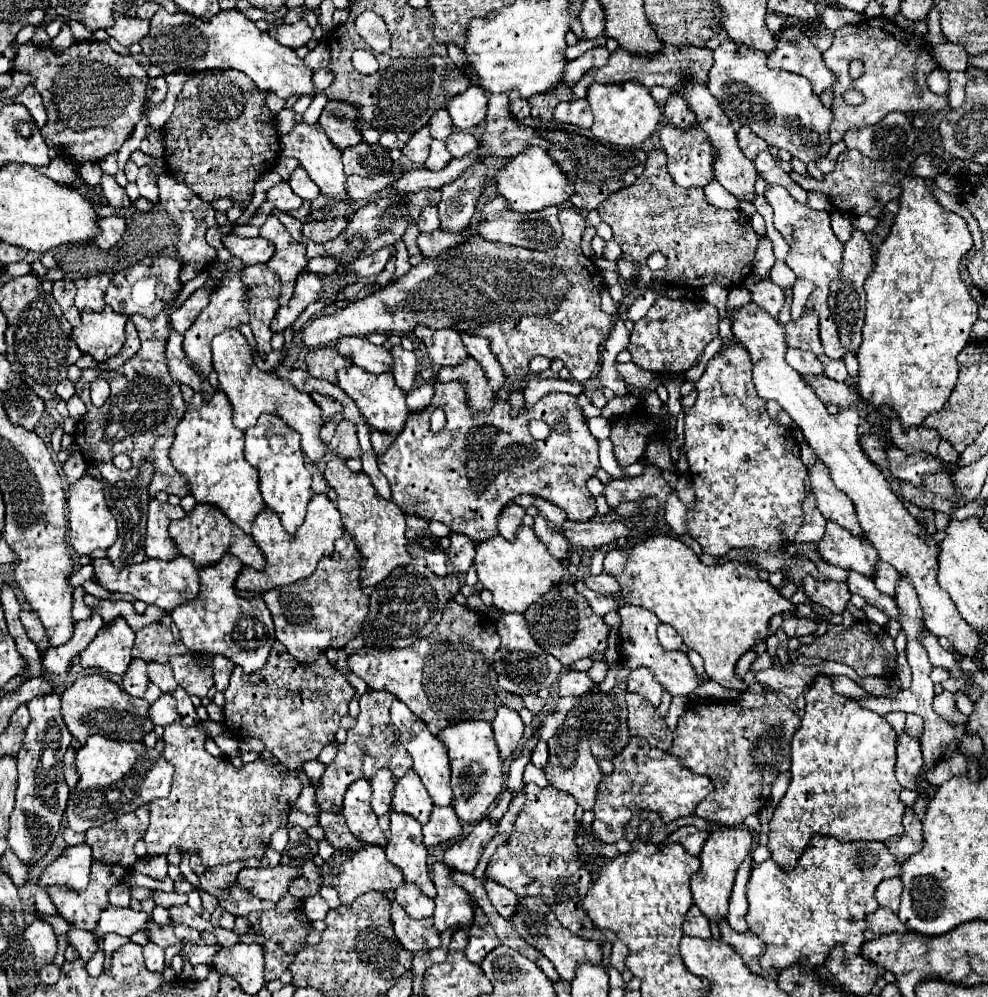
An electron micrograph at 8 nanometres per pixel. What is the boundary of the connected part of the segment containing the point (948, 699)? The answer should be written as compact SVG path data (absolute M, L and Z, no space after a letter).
M948 691L935 695L934 701L932 701L932 709L934 709L942 719L946 719L946 721L950 721L950 723L954 723L954 725L956 725L956 721L958 721L958 725L960 725L960 723L966 725L966 719L968 719L968 717L958 711L958 707L956 707L956 697L954 697L952 693L948 693Z

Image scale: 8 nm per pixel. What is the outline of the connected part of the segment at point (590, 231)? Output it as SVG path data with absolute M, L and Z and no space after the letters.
M588 225L586 227L586 231L584 231L584 235L582 235L582 251L584 251L584 255L586 257L590 257L590 259L594 259L596 255L594 255L594 251L592 251L592 247L590 247L590 241L592 241L592 237L596 235L596 231L594 231L594 227L592 225Z

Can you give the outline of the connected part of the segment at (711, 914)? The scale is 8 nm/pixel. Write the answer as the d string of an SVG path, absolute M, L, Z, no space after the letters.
M740 827L718 829L718 831L710 833L708 841L704 843L704 849L700 853L702 867L696 875L692 875L690 887L692 887L692 897L694 897L696 907L702 911L702 915L710 923L720 925L726 919L728 899L730 899L730 893L732 893L736 871L738 871L740 863L750 855L750 847L752 847L752 833L744 827L742 829Z

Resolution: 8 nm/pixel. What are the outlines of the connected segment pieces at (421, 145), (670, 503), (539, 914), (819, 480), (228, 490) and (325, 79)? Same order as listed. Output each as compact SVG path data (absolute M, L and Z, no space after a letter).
M424 125L420 131L416 131L416 133L410 137L410 141L408 141L406 147L402 149L402 153L404 153L410 161L414 161L414 163L424 163L426 157L428 157L430 141L432 141L430 129L428 129L428 125Z
M676 493L670 495L670 499L666 501L666 521L668 525L674 529L676 535L688 535L688 529L686 529L686 507L684 503L678 499Z
M522 897L520 903L516 905L514 917L510 921L514 925L514 931L526 943L530 943L534 949L542 951L550 959L550 963L558 971L560 979L564 979L564 981L572 981L574 971L576 971L576 967L580 963L594 963L594 965L598 965L602 961L600 945L596 941L588 941L584 937L576 937L568 929L564 929L560 925L560 921L556 919L556 915L552 913L552 909L544 901L540 901L540 897Z
M816 461L808 469L808 479L810 479L810 493L816 497L816 507L818 511L830 519L836 521L840 527L848 529L852 535L864 535L860 533L860 525L856 521L856 511L852 509L852 501L844 497L836 485L832 485L832 479L828 477L828 471L820 461Z
M214 391L210 399L194 393L184 419L176 427L176 437L170 449L172 465L186 475L190 491L198 503L220 507L238 527L250 533L256 513L264 507L258 487L258 469L250 465L244 455L244 431L232 423L232 405L222 391Z
M318 69L312 75L312 83L314 83L314 93L322 93L330 83L332 83L332 73L328 69Z

